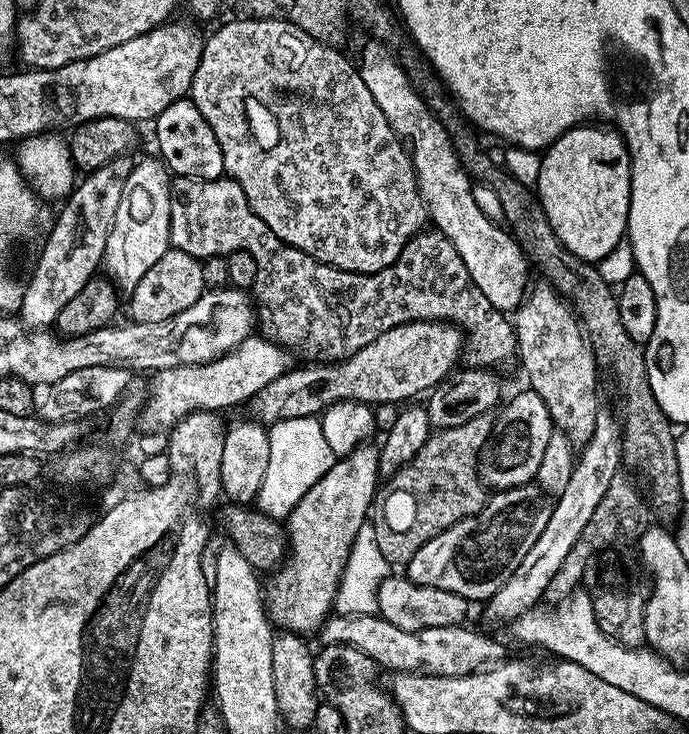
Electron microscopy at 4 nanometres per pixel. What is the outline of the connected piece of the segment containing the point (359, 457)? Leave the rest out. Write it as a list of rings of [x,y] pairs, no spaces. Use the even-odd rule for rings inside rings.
[[[365,442],[359,444],[349,456],[337,459],[330,470],[326,470],[326,474],[322,474],[322,478],[318,478],[318,482],[314,482],[314,486],[310,486],[310,490],[306,490],[306,494],[302,494],[302,498],[294,506],[294,510],[288,517],[286,517],[286,535],[288,538],[287,556],[283,561],[280,573],[272,580],[272,585],[267,585],[266,588],[266,611],[270,617],[271,623],[275,625],[277,629],[285,632],[295,632],[297,634],[309,634],[308,632],[315,633],[321,629],[325,620],[329,618],[330,613],[333,611],[333,604],[336,598],[336,591],[339,588],[339,580],[342,578],[343,568],[346,566],[348,555],[350,554],[351,547],[354,544],[354,538],[358,535],[359,527],[369,519],[368,507],[373,504],[377,499],[376,496],[376,483],[381,483],[382,477],[380,475],[380,449],[375,443]]]

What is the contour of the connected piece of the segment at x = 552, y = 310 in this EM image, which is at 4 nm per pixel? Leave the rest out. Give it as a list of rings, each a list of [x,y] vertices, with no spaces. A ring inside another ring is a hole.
[[[540,282],[535,288],[536,285],[525,295],[523,304],[514,313],[518,361],[528,375],[527,387],[536,392],[542,402],[546,402],[546,410],[550,410],[555,431],[561,432],[572,445],[583,446],[594,434],[595,419],[602,409],[600,396],[596,393],[596,355],[571,304],[547,282]]]

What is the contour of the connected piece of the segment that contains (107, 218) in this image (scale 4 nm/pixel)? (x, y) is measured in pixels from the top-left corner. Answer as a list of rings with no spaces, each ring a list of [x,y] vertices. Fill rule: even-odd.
[[[119,156],[106,166],[95,168],[73,187],[72,195],[63,201],[64,209],[52,233],[44,240],[36,269],[24,284],[18,316],[29,329],[46,330],[55,325],[66,302],[70,302],[70,298],[74,298],[74,294],[78,294],[78,290],[82,290],[82,286],[101,271],[106,238],[112,229],[114,214],[118,214],[118,202],[122,202],[124,183],[132,173],[132,166],[133,161],[128,156]]]

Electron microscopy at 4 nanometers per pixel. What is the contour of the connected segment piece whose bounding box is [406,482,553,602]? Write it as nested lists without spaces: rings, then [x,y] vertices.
[[[535,482],[497,491],[487,497],[483,510],[477,516],[459,520],[454,526],[442,530],[442,534],[430,538],[430,542],[426,542],[426,546],[408,560],[406,575],[415,584],[446,590],[450,594],[458,594],[463,600],[487,602],[521,565],[522,558],[526,557],[550,521],[552,508],[553,501]]]

